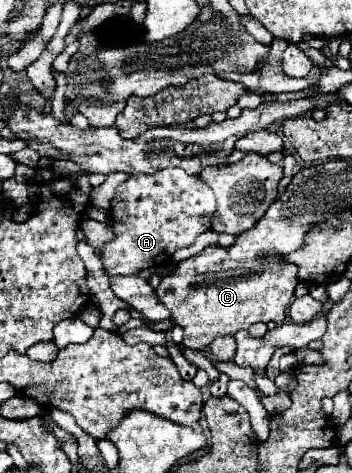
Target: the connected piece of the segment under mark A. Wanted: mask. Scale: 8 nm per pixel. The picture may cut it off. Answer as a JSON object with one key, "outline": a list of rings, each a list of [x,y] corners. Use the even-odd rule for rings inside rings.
{"outline":[[[164,168],[156,174],[134,174],[128,176],[124,184],[116,190],[116,200],[110,202],[110,226],[114,232],[114,240],[100,246],[102,266],[106,276],[138,276],[140,270],[160,266],[172,258],[178,248],[190,246],[198,234],[210,230],[212,214],[216,212],[216,198],[212,190],[198,178],[186,174],[182,168]],[[114,214],[122,224],[114,224]]]}

